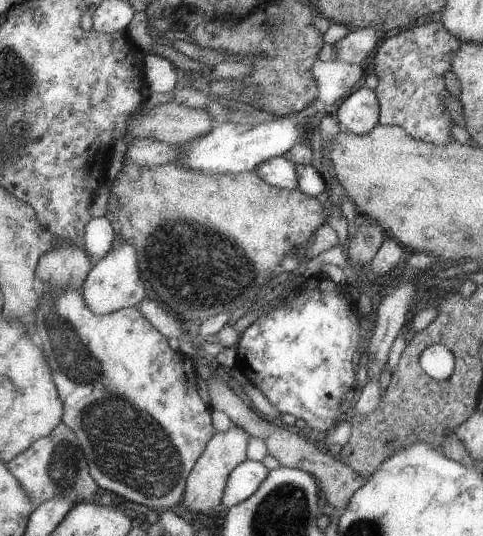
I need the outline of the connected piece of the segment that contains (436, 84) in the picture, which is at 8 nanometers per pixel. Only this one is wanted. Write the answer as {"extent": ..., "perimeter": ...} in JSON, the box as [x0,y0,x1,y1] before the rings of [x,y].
{"extent":[369,21,459,145],"perimeter":[[[430,21],[424,25],[416,25],[400,29],[396,35],[387,35],[372,56],[369,67],[378,79],[379,84],[374,90],[381,104],[380,124],[402,127],[412,138],[433,145],[447,145],[450,141],[450,129],[455,125],[447,113],[447,91],[442,75],[451,69],[452,57],[459,49],[458,39],[447,33],[446,27],[440,21]]]}

